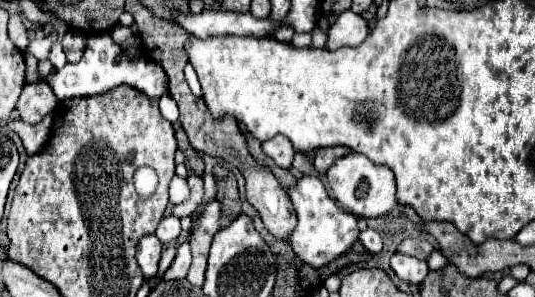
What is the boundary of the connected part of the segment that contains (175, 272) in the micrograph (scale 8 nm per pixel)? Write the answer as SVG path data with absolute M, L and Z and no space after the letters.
M185 241L185 243L179 245L177 257L175 257L175 261L171 263L171 267L165 271L163 279L165 279L165 281L185 279L185 275L187 275L187 271L189 271L189 265L191 265L191 247L189 247L189 241Z

